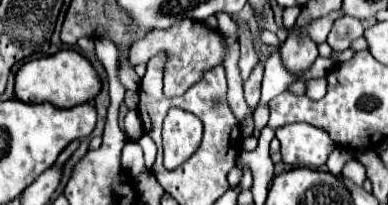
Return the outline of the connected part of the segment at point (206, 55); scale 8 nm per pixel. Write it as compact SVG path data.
M179 19L177 23L173 23L173 27L163 31L151 31L143 39L135 41L129 51L129 61L147 63L159 51L165 51L169 55L169 61L165 65L165 89L163 89L167 97L183 95L189 87L193 87L203 77L203 71L221 65L225 59L225 45L221 35L215 29L209 29L203 23L191 19Z

